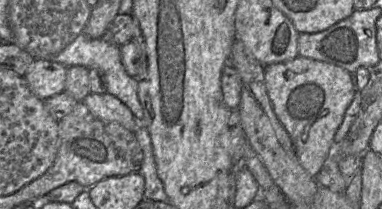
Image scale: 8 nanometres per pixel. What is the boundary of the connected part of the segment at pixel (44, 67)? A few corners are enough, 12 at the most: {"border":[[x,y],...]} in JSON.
{"border":[[35,59],[23,76],[45,100],[65,90],[67,67]]}

